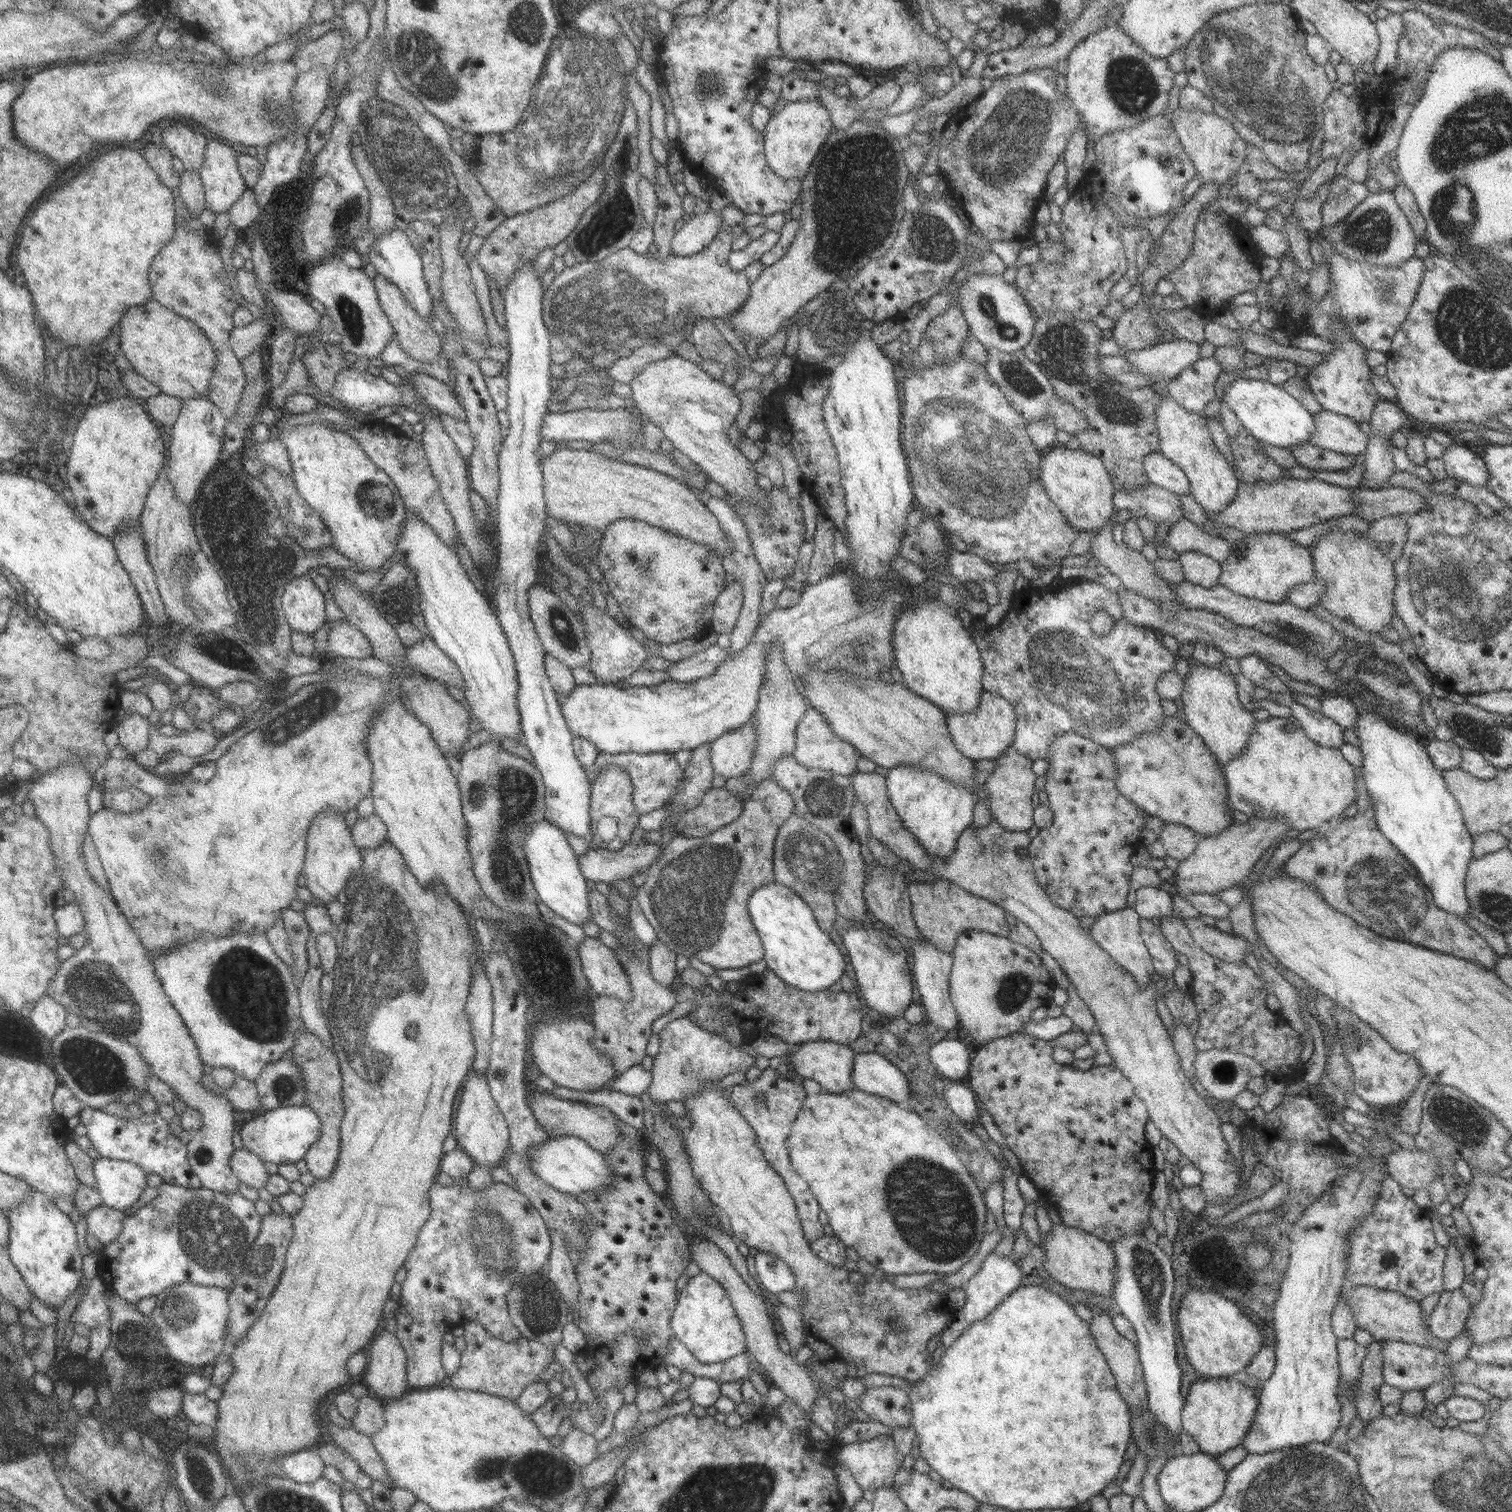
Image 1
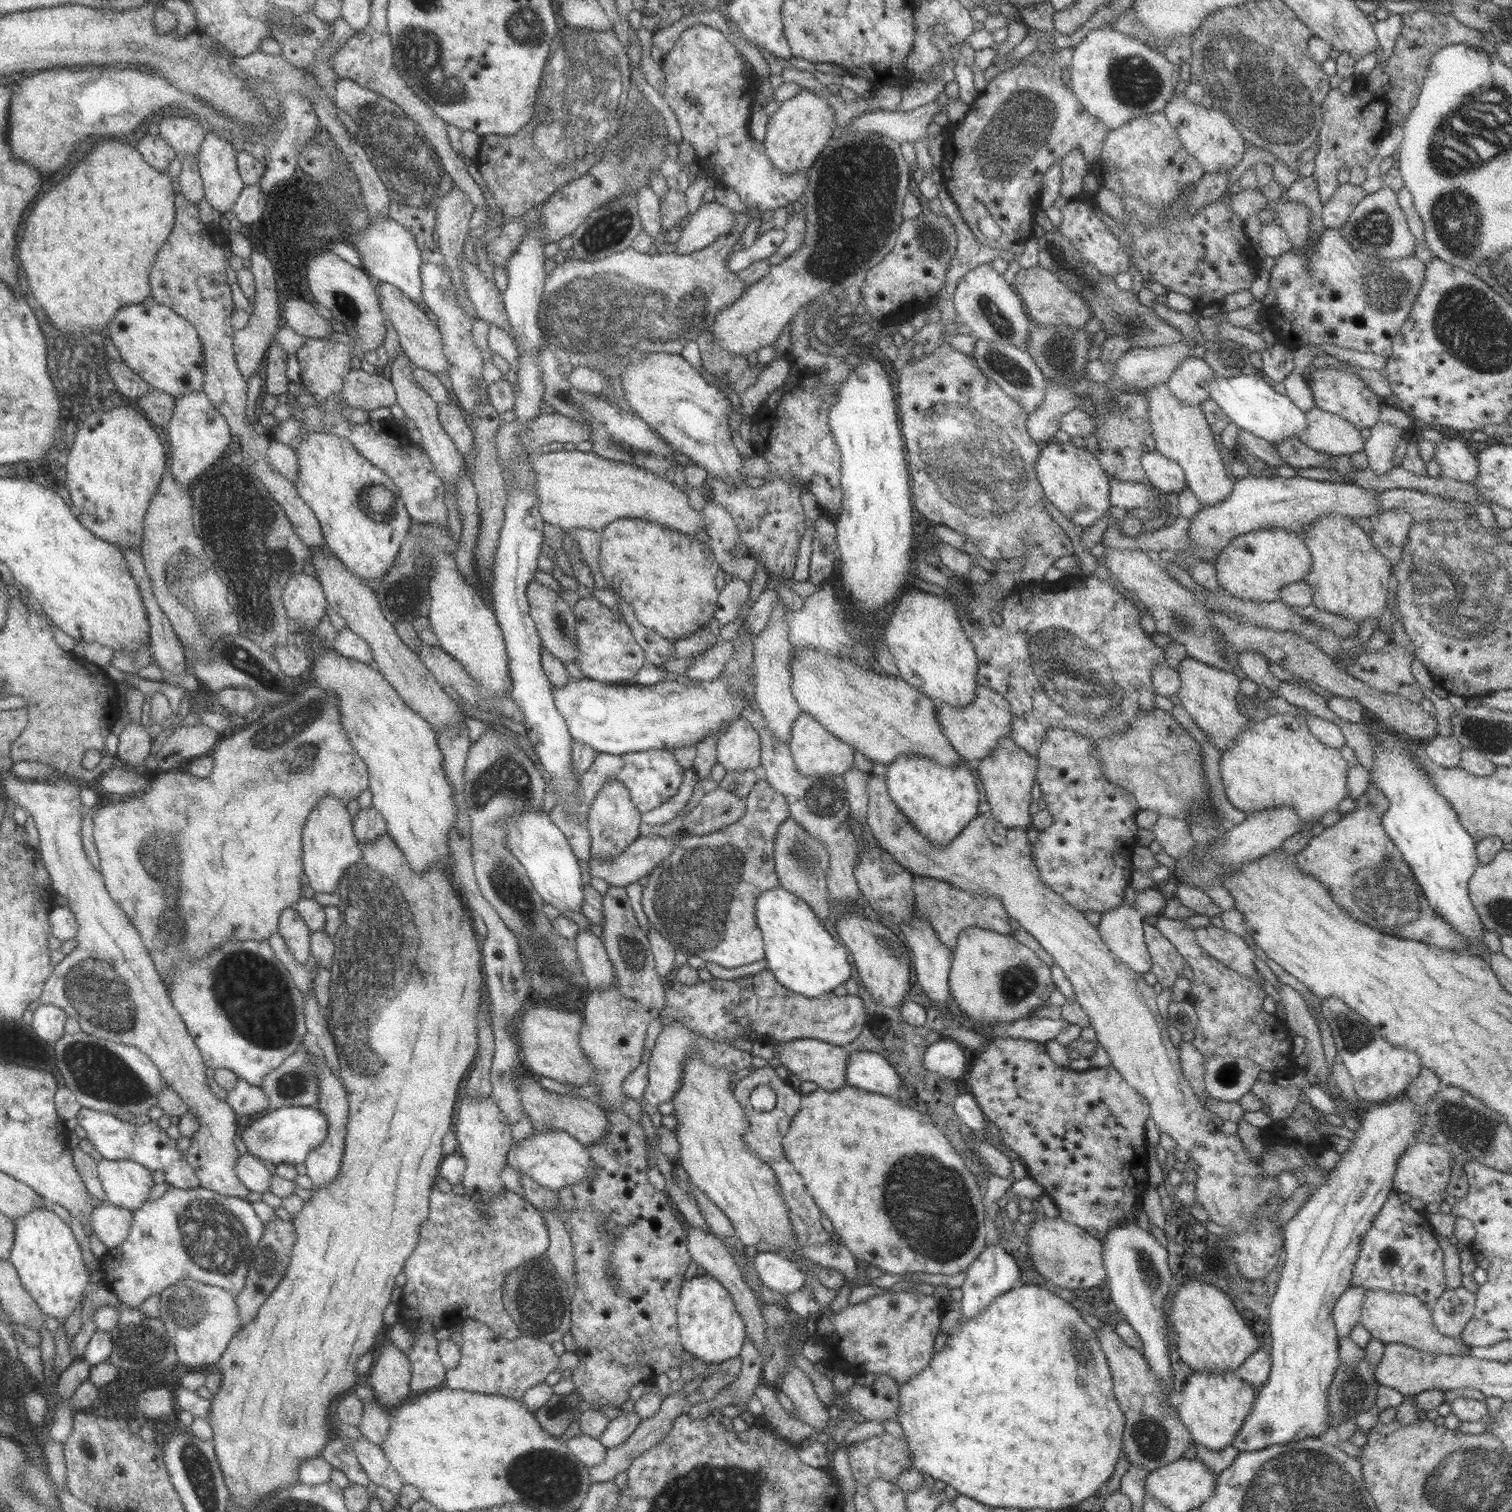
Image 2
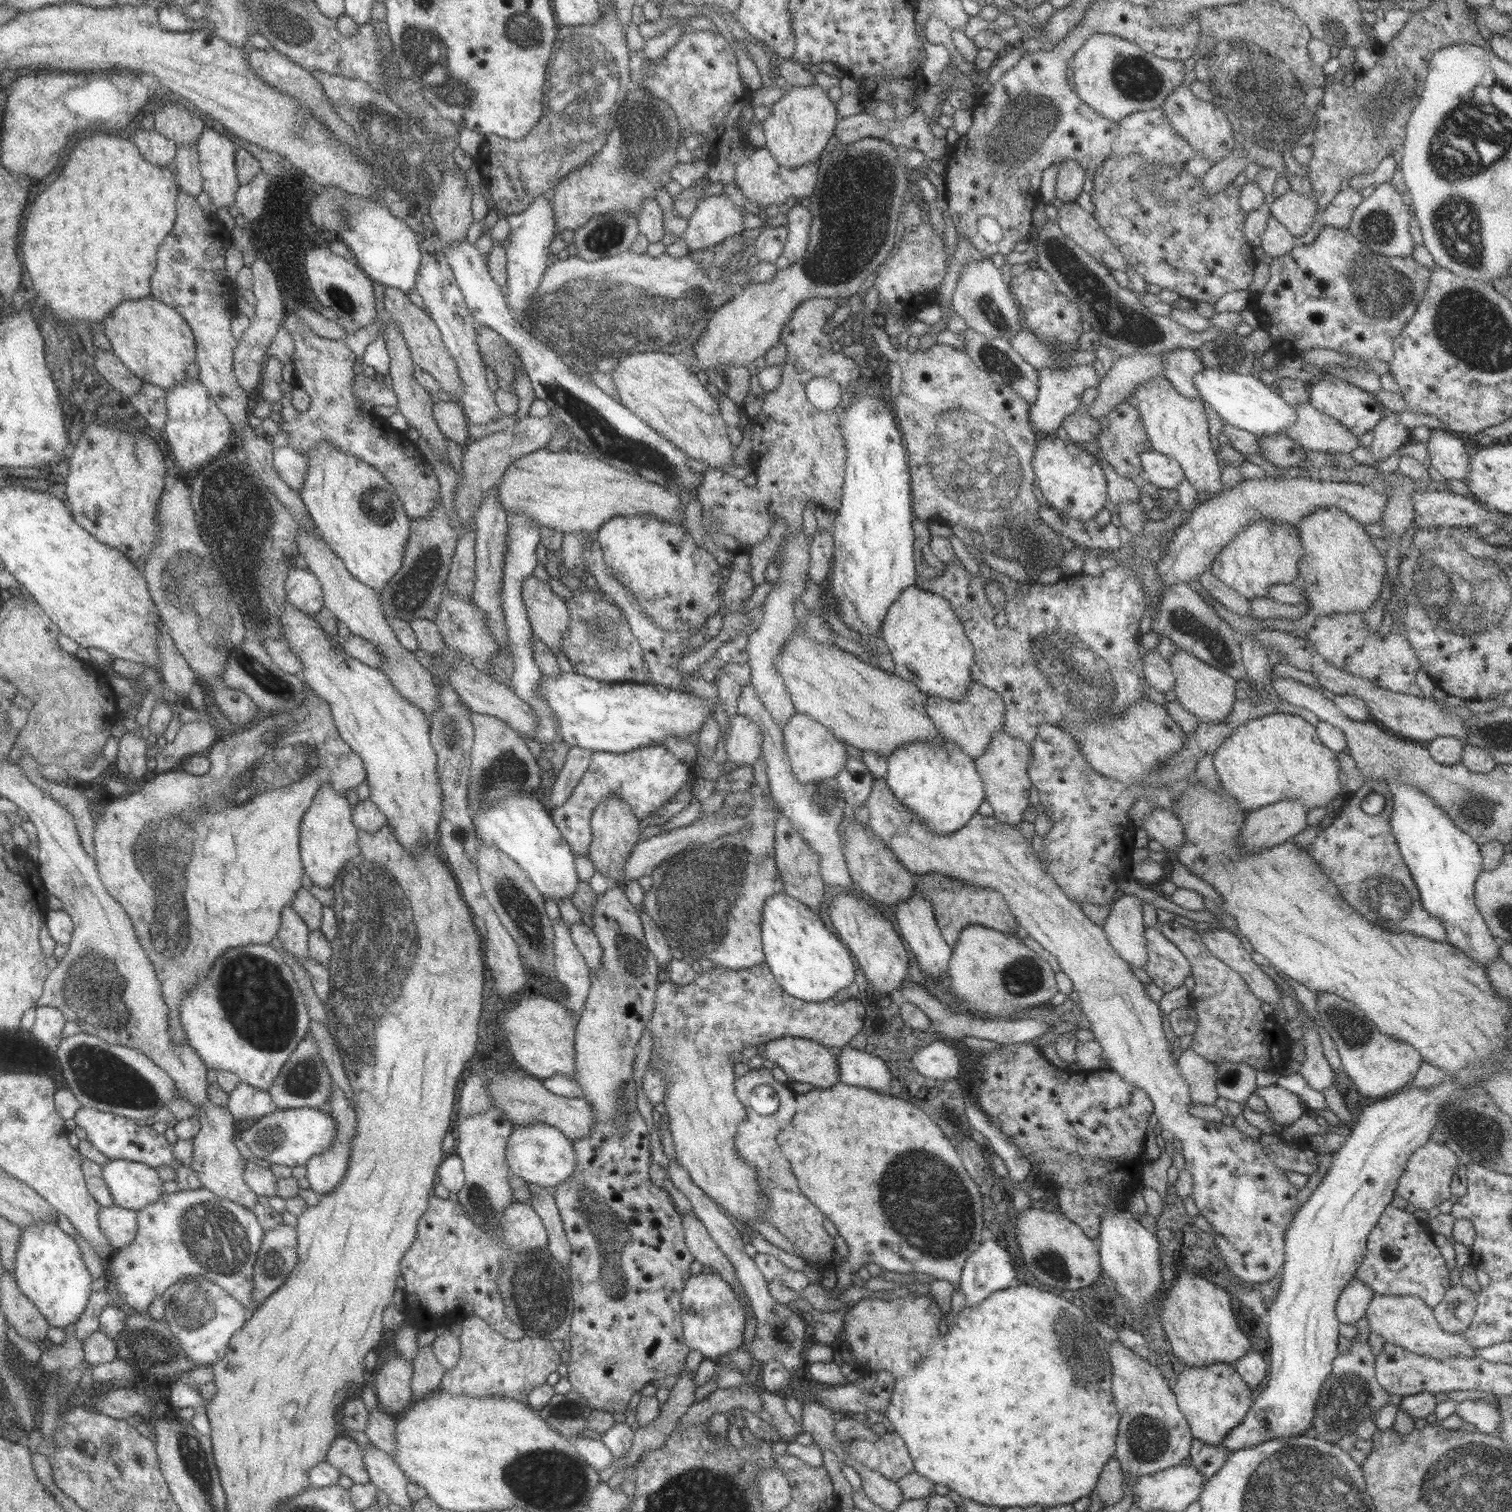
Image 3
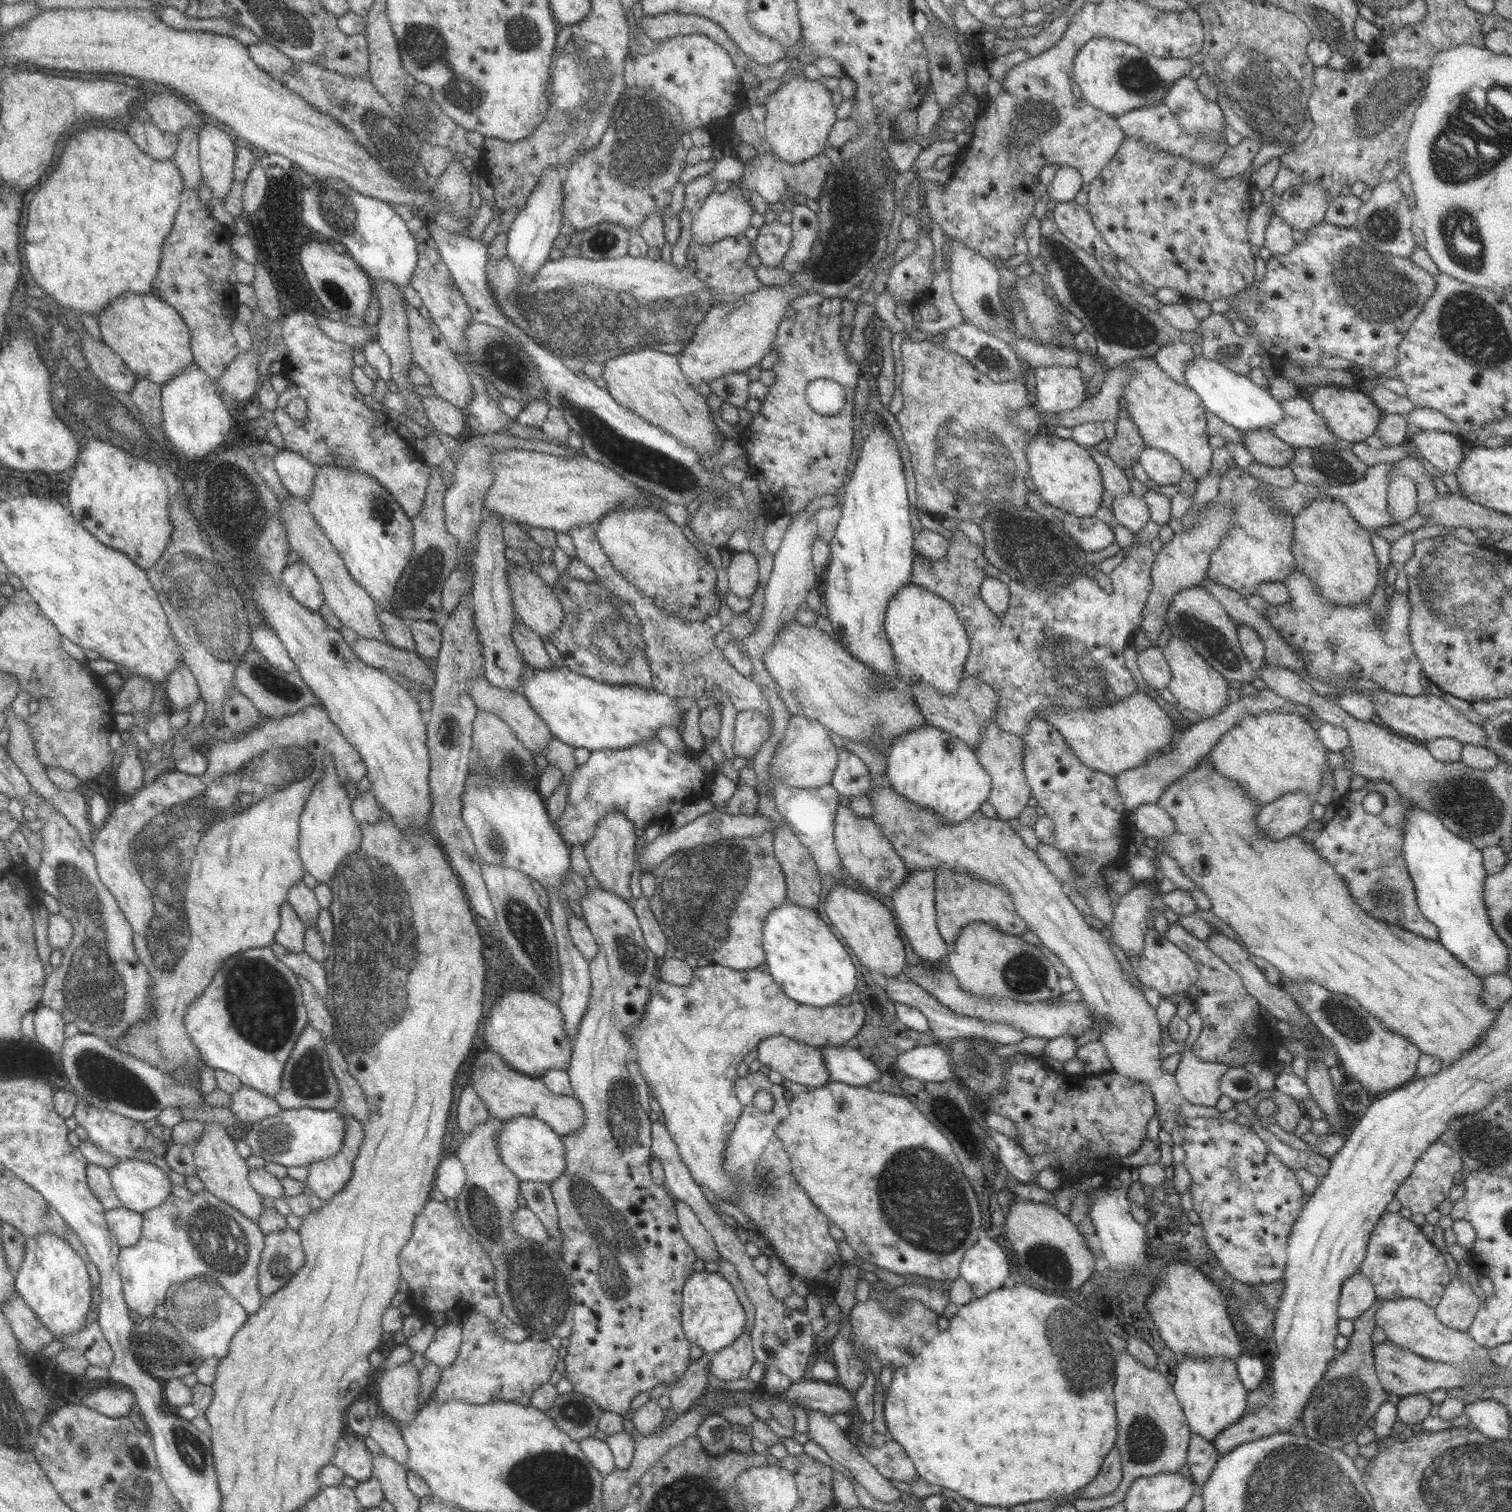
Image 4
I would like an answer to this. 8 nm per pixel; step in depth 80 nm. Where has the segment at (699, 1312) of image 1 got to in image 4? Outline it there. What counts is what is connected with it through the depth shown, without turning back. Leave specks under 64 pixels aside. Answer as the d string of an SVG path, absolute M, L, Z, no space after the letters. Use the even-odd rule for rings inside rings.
M695 1272L683 1288L681 1321L686 1338L704 1353L714 1353L732 1346L745 1332L747 1314L734 1287L719 1272Z

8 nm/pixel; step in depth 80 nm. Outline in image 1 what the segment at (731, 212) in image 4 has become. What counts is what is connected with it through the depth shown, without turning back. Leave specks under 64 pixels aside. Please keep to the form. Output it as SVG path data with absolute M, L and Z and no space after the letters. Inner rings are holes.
M708 209L704 213L686 217L684 225L672 239L673 255L694 256L706 252L723 225L723 214Z

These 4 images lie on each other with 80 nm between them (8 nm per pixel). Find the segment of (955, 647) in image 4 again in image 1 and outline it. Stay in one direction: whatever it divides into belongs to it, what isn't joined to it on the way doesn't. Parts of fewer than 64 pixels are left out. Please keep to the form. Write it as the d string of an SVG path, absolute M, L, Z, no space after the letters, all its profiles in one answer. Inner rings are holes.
M939 598L913 600L894 623L891 643L895 666L903 675L903 683L916 694L926 697L944 711L973 711L984 692L983 660L970 632L964 628L958 614Z

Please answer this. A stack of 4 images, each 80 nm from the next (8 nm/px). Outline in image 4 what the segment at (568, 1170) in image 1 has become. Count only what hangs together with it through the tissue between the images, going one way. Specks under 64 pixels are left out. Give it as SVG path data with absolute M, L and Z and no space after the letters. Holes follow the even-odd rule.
M517 1116L508 1119L503 1127L495 1132L495 1145L502 1162L521 1180L546 1183L549 1185L565 1169L565 1148L562 1136L554 1132L543 1120L531 1116Z

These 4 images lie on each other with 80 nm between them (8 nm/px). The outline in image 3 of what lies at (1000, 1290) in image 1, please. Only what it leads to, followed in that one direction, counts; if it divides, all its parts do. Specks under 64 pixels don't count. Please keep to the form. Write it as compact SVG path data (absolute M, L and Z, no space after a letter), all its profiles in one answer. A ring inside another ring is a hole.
M990 1238L984 1240L964 1264L960 1285L966 1295L966 1306L976 1306L993 1292L1013 1286L1015 1278L1008 1250Z

